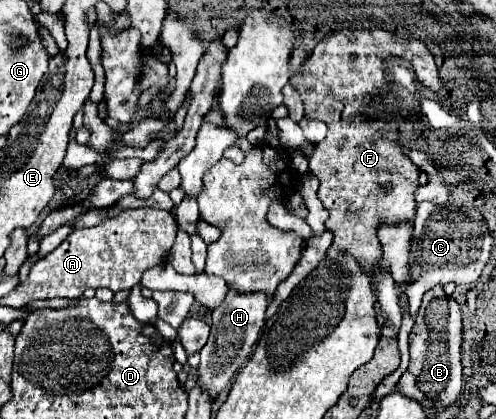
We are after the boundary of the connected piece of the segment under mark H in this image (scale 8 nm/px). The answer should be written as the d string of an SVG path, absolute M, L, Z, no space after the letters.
M229 288L225 302L211 312L211 336L203 350L199 352L201 362L197 368L197 386L209 394L211 402L215 402L219 394L231 384L233 376L243 368L249 354L253 352L253 346L265 324L265 310L267 310L265 294L261 292L239 294L237 290Z

